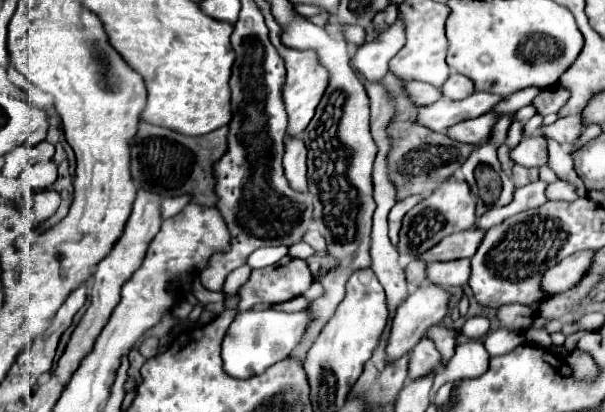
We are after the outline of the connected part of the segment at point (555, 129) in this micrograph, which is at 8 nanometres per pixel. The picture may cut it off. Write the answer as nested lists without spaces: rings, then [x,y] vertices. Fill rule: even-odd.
[[[579,115],[563,117],[563,119],[557,119],[553,125],[541,125],[539,127],[543,137],[555,139],[557,143],[573,143],[579,137],[581,129],[583,129],[583,125],[581,125]]]

